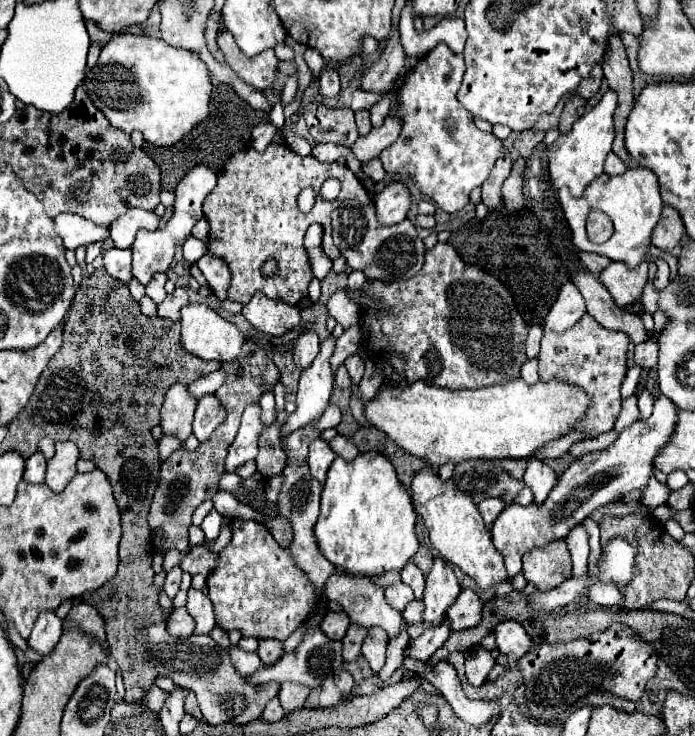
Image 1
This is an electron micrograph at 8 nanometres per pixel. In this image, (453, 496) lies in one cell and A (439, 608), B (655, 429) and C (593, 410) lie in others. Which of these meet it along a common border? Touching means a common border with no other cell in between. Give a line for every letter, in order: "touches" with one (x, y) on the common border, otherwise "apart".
A: touches (446, 560)
B: touches (498, 552)
C: apart

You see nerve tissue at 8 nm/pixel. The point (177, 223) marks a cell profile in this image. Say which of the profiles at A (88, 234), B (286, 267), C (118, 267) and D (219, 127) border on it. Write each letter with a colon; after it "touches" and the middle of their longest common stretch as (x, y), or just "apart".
A: apart
B: touches (208, 194)
C: touches (131, 263)
D: touches (190, 169)

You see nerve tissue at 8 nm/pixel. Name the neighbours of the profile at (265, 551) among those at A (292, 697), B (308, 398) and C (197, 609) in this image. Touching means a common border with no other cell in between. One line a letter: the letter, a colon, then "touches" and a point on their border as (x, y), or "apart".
A: apart
B: apart
C: touches (213, 608)

